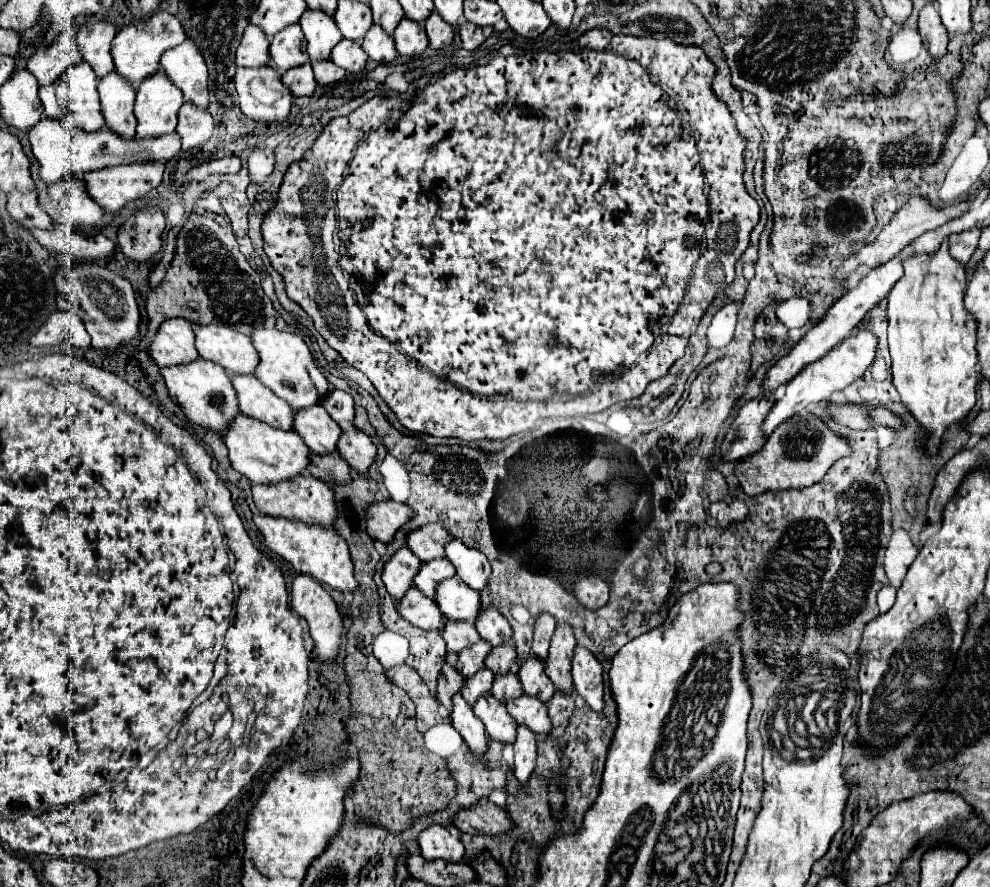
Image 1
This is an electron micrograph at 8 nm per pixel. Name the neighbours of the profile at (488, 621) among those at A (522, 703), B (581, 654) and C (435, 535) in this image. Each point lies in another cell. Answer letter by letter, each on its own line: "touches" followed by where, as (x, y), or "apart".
A: apart
B: apart
C: apart

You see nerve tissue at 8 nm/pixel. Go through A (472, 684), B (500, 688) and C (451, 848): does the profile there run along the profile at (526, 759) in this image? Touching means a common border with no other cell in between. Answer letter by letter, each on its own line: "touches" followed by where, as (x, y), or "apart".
A: apart
B: apart
C: apart

